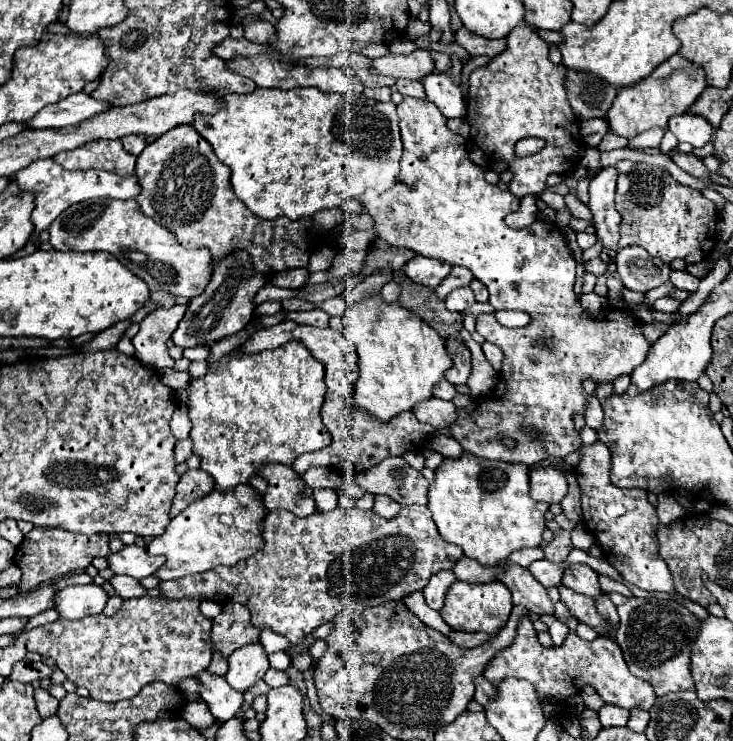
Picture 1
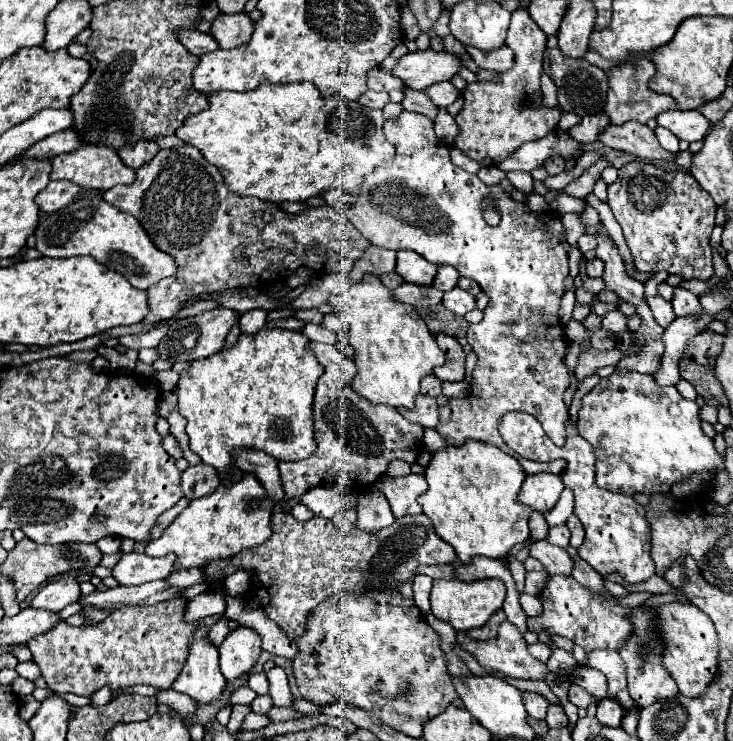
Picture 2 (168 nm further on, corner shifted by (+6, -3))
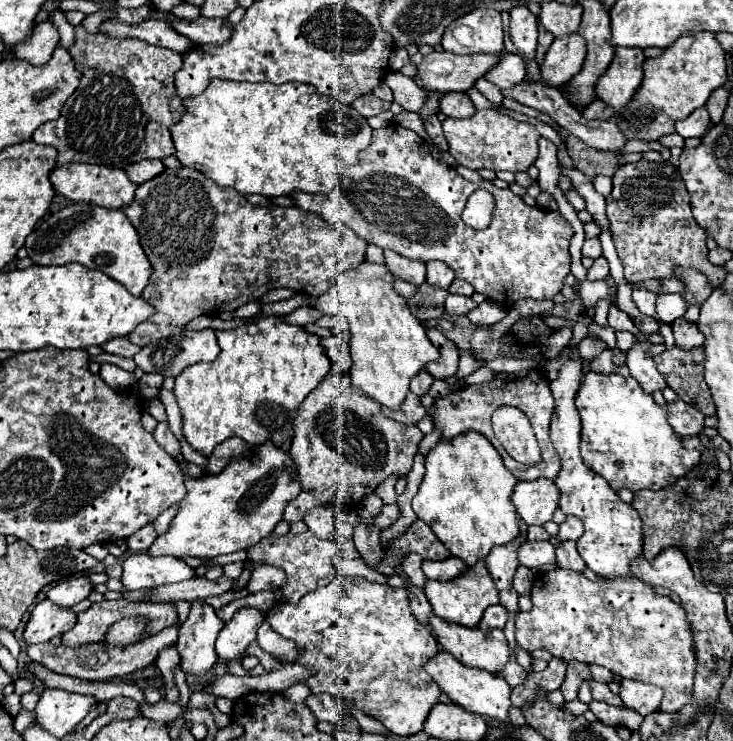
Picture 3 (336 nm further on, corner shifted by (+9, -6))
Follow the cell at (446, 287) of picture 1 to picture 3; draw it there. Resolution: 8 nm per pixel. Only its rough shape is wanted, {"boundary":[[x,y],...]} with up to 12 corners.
{"boundary":[[440,261],[426,263],[426,281],[448,289],[454,271]]}

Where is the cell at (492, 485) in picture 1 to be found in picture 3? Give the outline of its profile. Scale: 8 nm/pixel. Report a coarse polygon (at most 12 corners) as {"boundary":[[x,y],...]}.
{"boundary":[[472,431],[440,441],[412,499],[472,567],[520,535],[518,479]]}

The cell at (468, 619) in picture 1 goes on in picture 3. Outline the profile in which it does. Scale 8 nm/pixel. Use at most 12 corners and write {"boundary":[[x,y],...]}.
{"boundary":[[482,561],[452,581],[426,581],[434,613],[476,627],[498,603]]}

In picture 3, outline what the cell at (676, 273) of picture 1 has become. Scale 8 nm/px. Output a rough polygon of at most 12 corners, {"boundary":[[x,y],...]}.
{"boundary":[[686,319],[672,323],[676,345],[682,349],[700,347],[704,335],[696,323]]}

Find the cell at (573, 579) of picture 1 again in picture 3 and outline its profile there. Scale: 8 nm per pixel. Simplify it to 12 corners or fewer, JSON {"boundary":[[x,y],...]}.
{"boundary":[[526,541],[518,549],[520,565],[556,563],[550,541]]}

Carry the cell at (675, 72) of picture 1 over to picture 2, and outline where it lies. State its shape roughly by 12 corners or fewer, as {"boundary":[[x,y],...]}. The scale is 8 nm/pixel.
{"boundary":[[649,58],[607,72],[605,112],[611,124],[645,124],[675,108],[647,82]]}

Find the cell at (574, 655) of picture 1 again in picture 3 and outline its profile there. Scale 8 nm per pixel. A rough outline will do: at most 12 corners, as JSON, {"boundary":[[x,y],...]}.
{"boundary":[[430,615],[442,647],[466,667],[500,673],[512,657],[488,633]]}

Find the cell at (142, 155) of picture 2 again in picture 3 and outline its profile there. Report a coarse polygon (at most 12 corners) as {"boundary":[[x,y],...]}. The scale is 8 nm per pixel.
{"boundary":[[144,159],[126,167],[136,185],[164,171],[160,159]]}

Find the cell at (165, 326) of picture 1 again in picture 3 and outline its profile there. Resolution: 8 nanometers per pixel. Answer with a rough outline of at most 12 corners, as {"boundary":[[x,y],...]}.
{"boundary":[[112,339],[102,349],[120,357],[134,357],[142,347],[126,339]]}

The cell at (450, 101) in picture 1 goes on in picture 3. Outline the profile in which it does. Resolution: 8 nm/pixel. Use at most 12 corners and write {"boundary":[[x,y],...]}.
{"boundary":[[444,93],[440,111],[464,119],[474,113],[466,93]]}

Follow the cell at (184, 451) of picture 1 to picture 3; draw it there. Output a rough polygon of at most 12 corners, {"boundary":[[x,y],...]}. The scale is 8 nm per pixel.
{"boundary":[[158,423],[154,439],[174,459],[182,453],[168,423]]}

